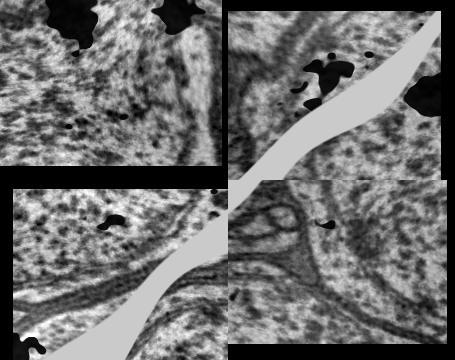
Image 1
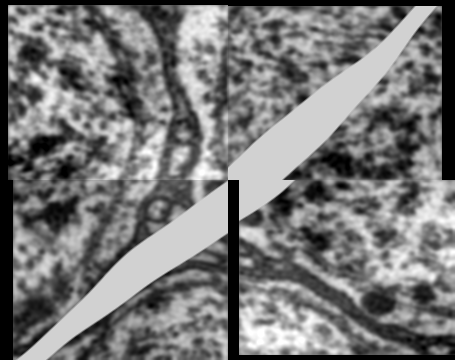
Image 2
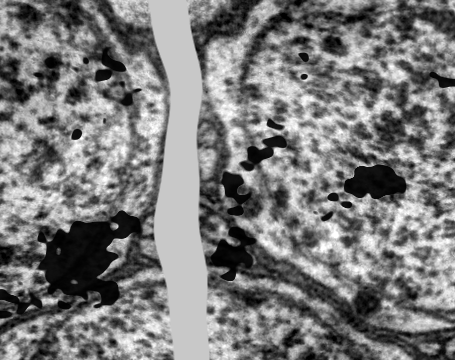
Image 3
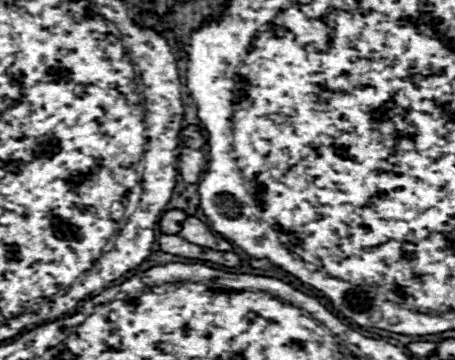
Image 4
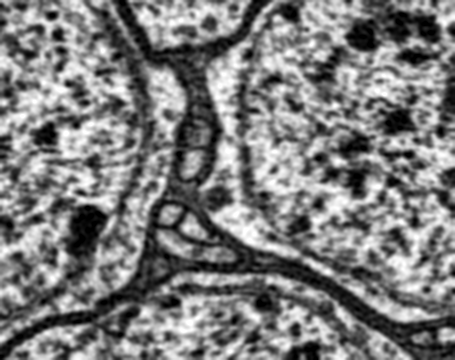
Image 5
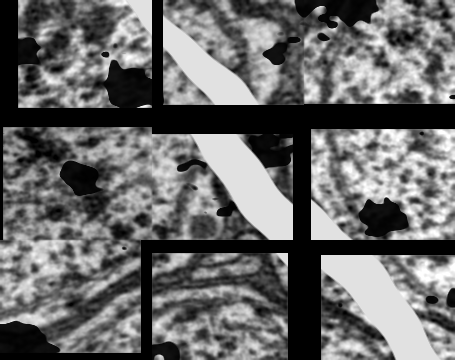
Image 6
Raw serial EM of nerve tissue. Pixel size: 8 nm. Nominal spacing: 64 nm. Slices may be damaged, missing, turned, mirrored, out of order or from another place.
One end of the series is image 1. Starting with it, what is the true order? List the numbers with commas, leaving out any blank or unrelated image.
1, 5, 6, 3, 4, 2

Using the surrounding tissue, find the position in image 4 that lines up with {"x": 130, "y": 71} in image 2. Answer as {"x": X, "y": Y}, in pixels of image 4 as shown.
{"x": 142, "y": 80}

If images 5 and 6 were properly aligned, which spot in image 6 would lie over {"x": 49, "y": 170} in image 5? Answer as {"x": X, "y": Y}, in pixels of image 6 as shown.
{"x": 426, "y": 176}

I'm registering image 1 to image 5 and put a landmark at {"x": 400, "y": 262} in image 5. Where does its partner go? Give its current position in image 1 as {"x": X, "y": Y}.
{"x": 58, "y": 253}

